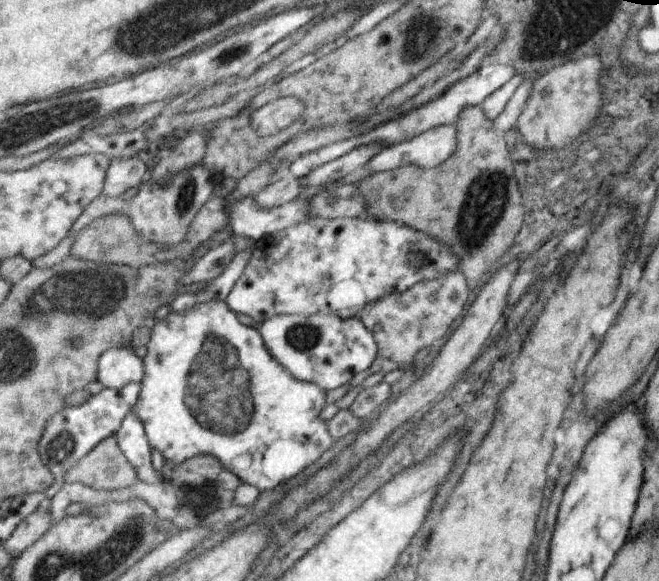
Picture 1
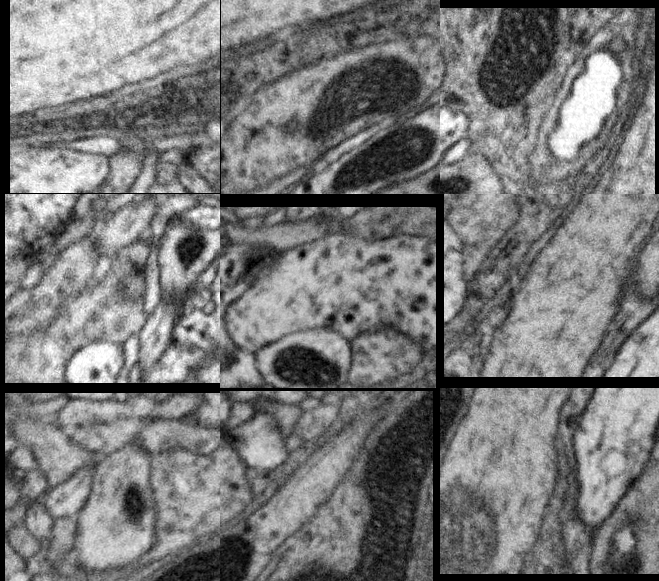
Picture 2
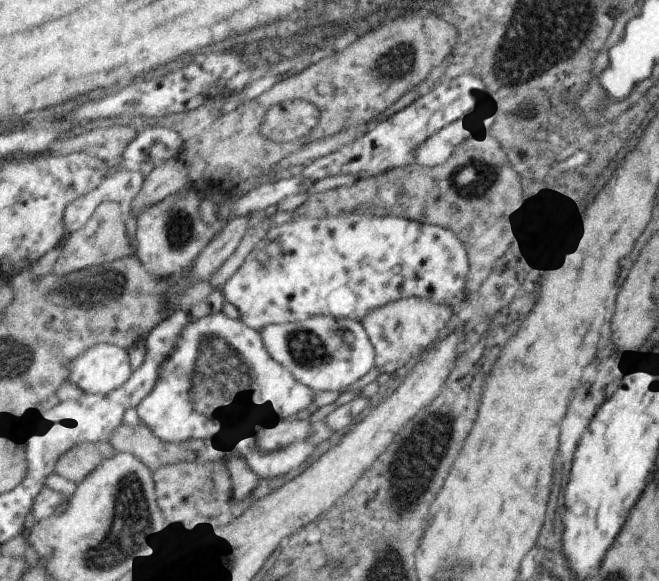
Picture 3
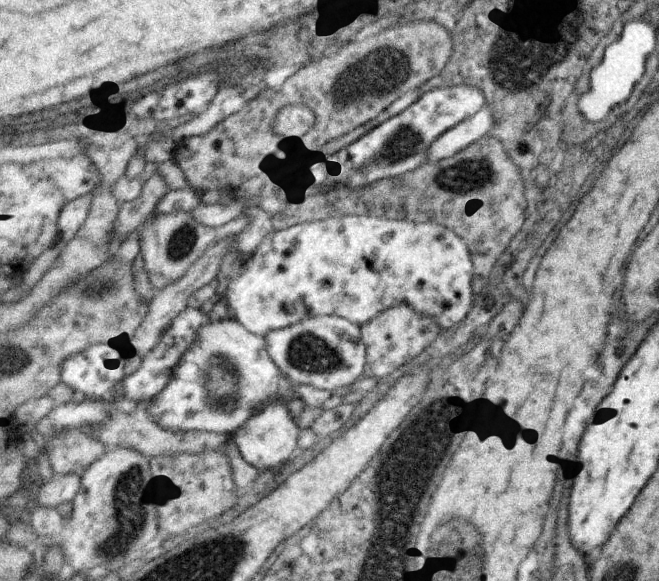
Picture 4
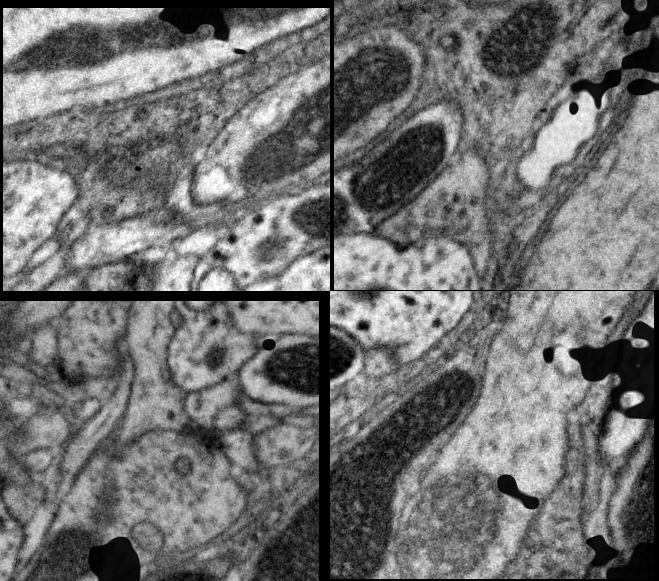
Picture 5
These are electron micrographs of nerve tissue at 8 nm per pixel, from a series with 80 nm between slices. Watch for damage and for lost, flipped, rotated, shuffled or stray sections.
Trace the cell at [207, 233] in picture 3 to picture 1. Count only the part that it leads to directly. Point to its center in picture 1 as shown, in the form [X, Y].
[164, 215]

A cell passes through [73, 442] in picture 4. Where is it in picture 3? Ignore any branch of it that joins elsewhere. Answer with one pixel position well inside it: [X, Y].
[83, 460]

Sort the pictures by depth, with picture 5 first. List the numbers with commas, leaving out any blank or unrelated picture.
5, 2, 4, 3, 1

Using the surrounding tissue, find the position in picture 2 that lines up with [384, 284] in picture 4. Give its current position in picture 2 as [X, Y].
[372, 294]

